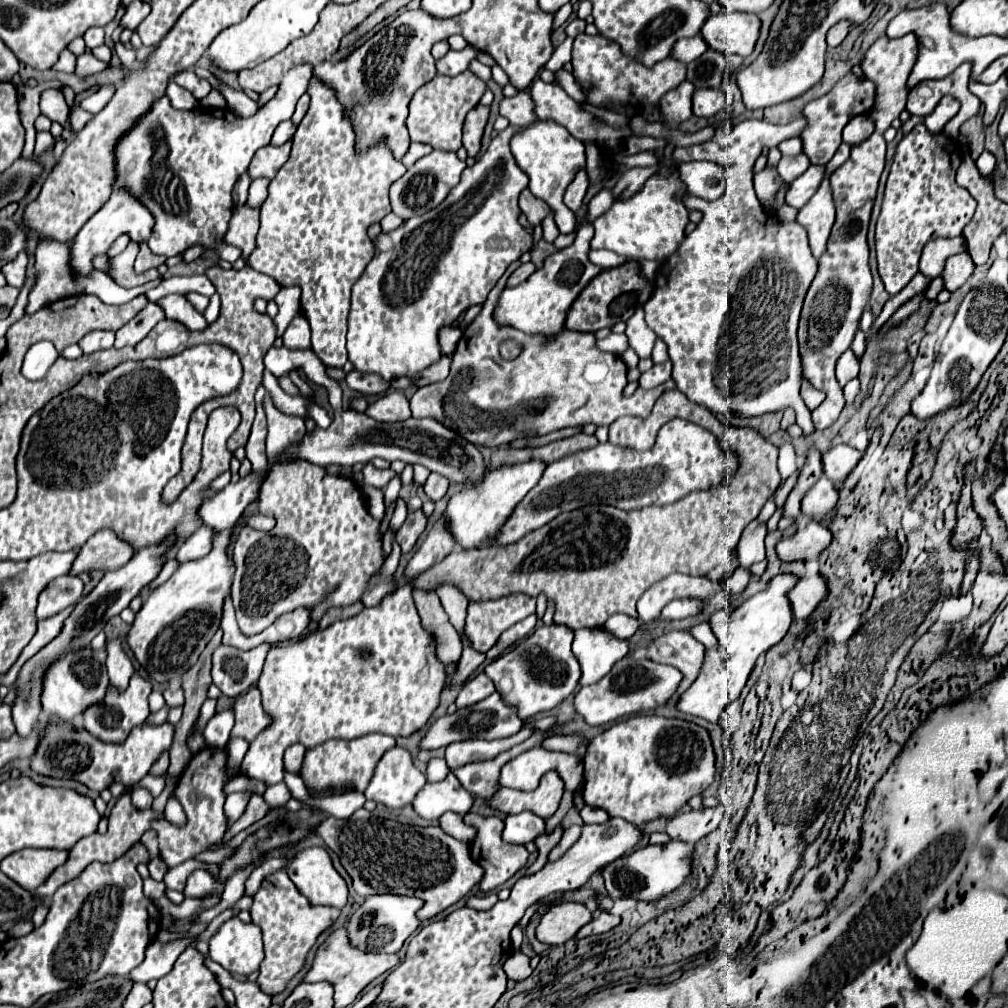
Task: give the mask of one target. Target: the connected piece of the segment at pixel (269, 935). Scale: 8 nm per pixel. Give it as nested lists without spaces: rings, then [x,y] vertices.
[[[277,871],[267,875],[259,891],[253,897],[251,919],[263,931],[265,959],[261,963],[261,973],[257,977],[257,985],[267,995],[283,993],[289,981],[305,967],[309,951],[315,947],[317,937],[325,933],[341,915],[339,909],[333,907],[313,907],[307,897],[303,897],[285,871]]]

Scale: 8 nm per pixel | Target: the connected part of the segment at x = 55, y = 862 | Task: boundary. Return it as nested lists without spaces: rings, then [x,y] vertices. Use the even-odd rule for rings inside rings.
[[[23,849],[1,861],[1,871],[21,887],[35,891],[47,877],[67,861],[69,851],[59,849]]]

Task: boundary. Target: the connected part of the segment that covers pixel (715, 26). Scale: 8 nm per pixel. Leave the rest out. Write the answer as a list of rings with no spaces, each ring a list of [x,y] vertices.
[[[721,11],[705,21],[701,35],[709,47],[713,47],[723,55],[737,53],[741,57],[747,57],[755,49],[755,43],[759,39],[759,29],[761,29],[761,19],[753,13]]]

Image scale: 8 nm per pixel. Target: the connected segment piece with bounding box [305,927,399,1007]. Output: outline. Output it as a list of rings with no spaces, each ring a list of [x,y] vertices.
[[[343,927],[329,931],[321,941],[315,951],[315,959],[311,969],[307,971],[305,981],[329,981],[335,987],[335,1007],[349,1007],[355,1003],[359,993],[379,975],[387,973],[399,963],[399,955],[387,955],[387,953],[369,953],[361,951],[351,945],[349,935],[345,933]]]

